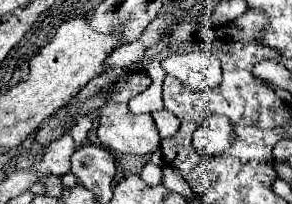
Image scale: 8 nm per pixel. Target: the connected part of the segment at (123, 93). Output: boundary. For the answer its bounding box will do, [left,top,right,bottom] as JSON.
[97,73,159,157]

